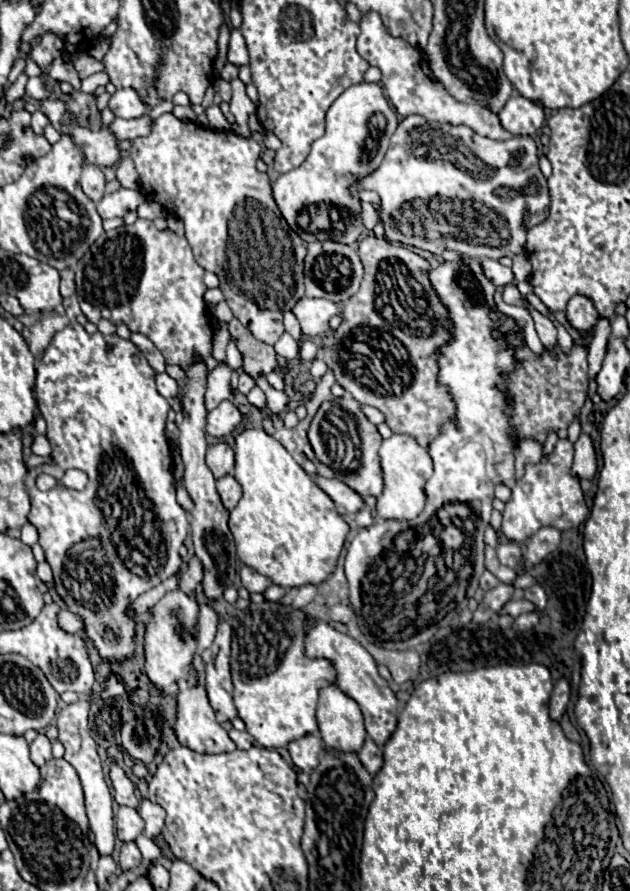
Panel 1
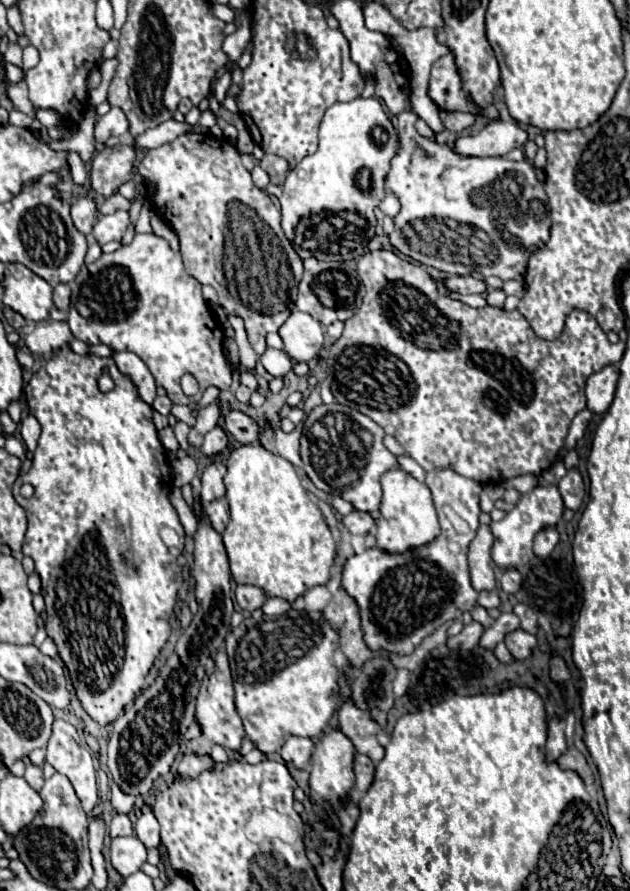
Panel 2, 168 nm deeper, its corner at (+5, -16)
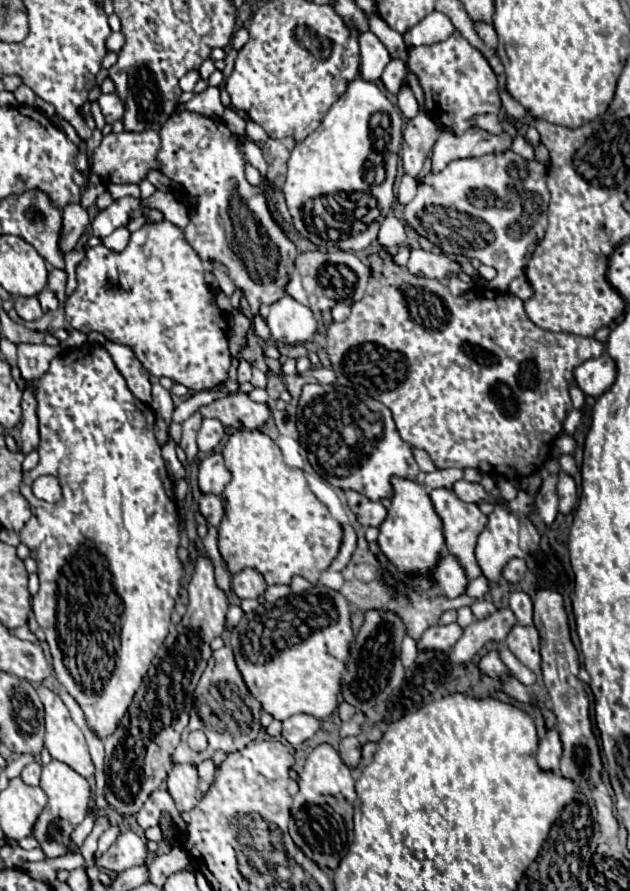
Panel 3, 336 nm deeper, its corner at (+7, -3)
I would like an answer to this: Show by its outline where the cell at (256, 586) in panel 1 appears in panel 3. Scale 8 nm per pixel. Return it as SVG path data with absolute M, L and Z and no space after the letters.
M243 569L241 573L233 575L233 581L231 581L231 589L235 591L237 597L241 599L257 599L265 593L267 589L267 583L263 579L263 575L255 575L251 573L249 569Z

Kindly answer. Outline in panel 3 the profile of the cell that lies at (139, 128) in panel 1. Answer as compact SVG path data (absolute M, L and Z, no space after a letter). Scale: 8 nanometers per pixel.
M207 87L203 93L195 95L189 103L179 105L181 111L201 111L201 115L213 115L213 117L221 117L223 115L223 105L219 99L221 89L219 87Z

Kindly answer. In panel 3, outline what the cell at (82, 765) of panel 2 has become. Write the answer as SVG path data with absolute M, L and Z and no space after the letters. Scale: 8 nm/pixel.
M37 687L37 693L45 707L45 747L51 757L67 763L79 775L89 779L95 773L95 765L89 757L83 731L73 723L57 693L47 687Z

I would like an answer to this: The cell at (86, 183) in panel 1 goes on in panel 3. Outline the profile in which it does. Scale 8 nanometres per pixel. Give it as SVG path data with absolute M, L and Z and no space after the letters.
M69 205L63 209L63 223L61 223L61 239L59 249L61 253L67 253L75 249L81 241L81 235L89 227L89 215L81 205Z

